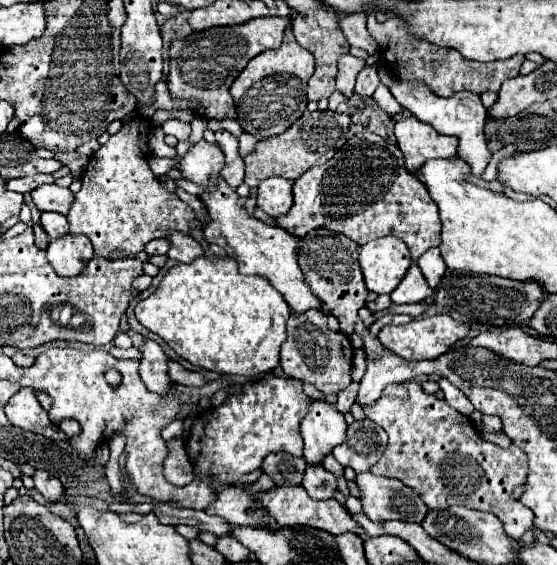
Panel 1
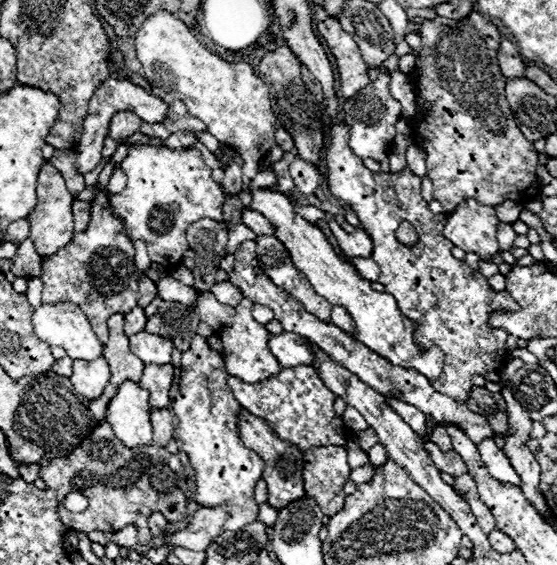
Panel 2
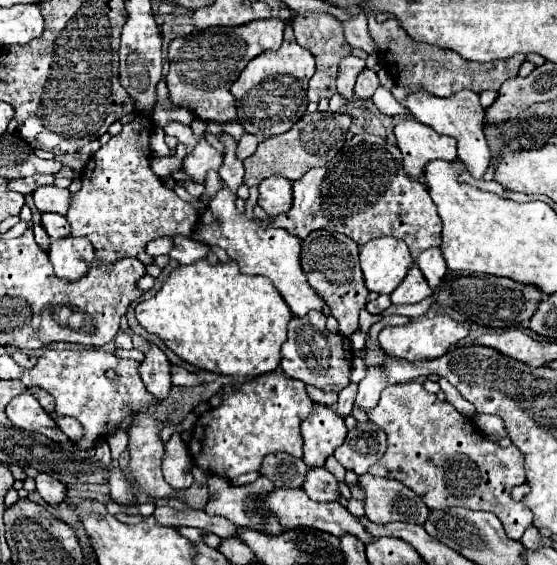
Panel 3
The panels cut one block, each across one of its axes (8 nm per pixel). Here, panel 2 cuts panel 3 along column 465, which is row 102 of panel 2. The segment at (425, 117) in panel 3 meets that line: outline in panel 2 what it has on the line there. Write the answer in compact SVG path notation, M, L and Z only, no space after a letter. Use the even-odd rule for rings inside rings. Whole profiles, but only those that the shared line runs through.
M108 78L104 80L104 84L100 84L100 88L96 88L92 100L90 100L90 108L88 108L88 116L84 120L84 132L82 132L82 138L80 138L80 144L76 148L76 166L82 174L94 170L102 156L102 144L104 144L104 138L108 136L108 130L110 130L110 120L116 112L134 112L138 118L146 120L146 122L160 122L164 116L166 116L166 110L168 110L168 104L162 102L160 98L148 94L144 88L140 86L134 86L130 80L122 80L122 78Z

